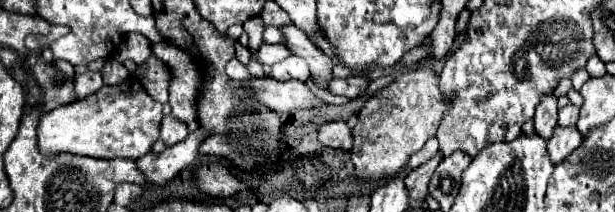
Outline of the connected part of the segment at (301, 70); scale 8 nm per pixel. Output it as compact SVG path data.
M291 55L285 61L271 67L271 77L277 81L289 81L289 79L307 81L311 77L311 73L309 73L309 67L305 65L305 59Z

